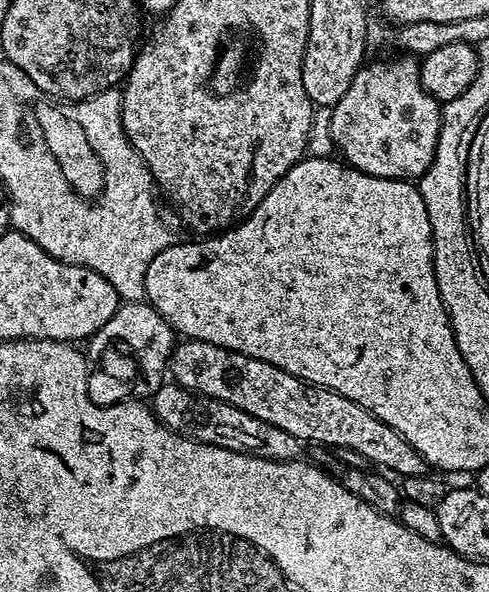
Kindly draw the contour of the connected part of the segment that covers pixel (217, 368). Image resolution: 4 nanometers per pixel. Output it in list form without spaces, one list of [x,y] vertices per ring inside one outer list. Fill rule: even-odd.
[[[184,339],[175,345],[170,358],[169,376],[181,387],[229,402],[229,406],[237,406],[237,410],[245,410],[245,414],[253,414],[253,418],[261,418],[261,422],[269,422],[269,426],[278,426],[280,430],[293,434],[293,438],[304,442],[312,440],[331,450],[348,448],[364,456],[371,466],[384,473],[399,477],[423,476],[429,472],[429,466],[421,454],[417,454],[417,450],[413,450],[413,446],[409,446],[409,442],[405,442],[393,426],[385,426],[381,418],[369,414],[369,410],[357,402],[320,384],[307,384],[269,362],[213,346],[204,340]]]

